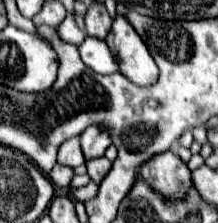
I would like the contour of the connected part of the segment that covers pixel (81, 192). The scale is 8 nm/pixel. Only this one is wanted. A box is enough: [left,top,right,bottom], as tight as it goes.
[71,181,98,203]

